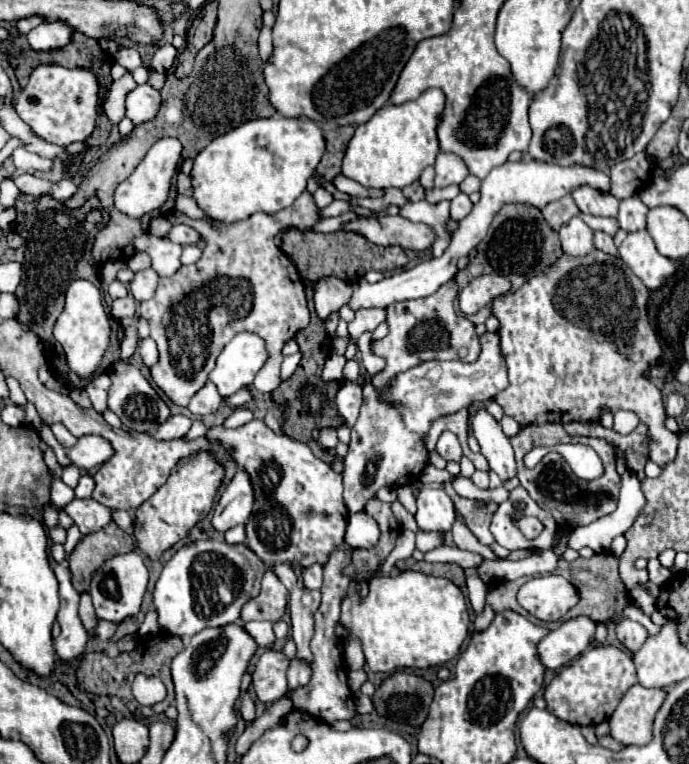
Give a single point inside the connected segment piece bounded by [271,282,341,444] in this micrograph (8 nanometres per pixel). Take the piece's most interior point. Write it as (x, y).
(309, 403)

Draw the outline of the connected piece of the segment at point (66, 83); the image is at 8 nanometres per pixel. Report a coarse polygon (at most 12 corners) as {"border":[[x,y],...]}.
{"border":[[43,64],[13,108],[45,142],[91,136],[99,82]]}

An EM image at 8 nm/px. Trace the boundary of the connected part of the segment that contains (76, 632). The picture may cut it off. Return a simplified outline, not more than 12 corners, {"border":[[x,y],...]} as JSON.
{"border":[[53,564],[59,580],[61,636],[55,652],[71,662],[85,652],[85,632],[65,564]]}

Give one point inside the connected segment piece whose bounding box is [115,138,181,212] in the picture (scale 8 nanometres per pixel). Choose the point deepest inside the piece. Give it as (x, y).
(152, 178)

